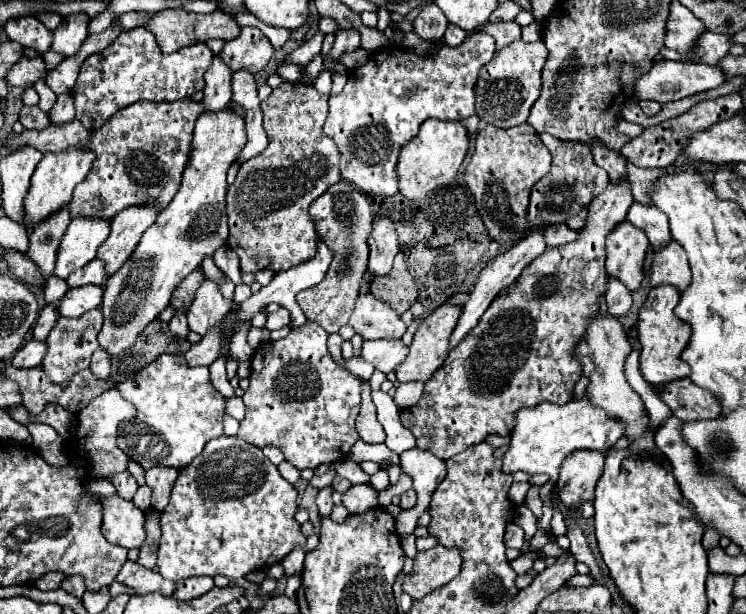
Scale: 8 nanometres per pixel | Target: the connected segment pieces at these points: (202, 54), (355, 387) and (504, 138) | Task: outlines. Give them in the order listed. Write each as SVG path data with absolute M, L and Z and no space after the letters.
M133 28L121 32L111 46L85 58L81 64L77 84L71 90L75 98L77 120L81 120L87 130L97 130L117 110L131 106L133 102L173 102L189 98L195 90L203 90L203 74L209 68L211 58L213 52L207 48L207 44L193 44L173 54L163 54L149 30Z
M307 322L305 326L299 326L299 328L293 328L289 332L287 338L283 340L277 340L277 342L265 342L263 346L259 346L253 354L253 360L251 360L251 376L249 376L249 382L251 386L245 390L243 394L243 402L245 402L245 408L247 408L247 416L245 420L241 422L241 428L239 428L239 438L253 444L253 446L277 446L283 454L285 454L285 460L291 462L293 466L297 466L299 470L305 470L305 468L317 468L319 464L323 462L337 462L337 460L343 460L349 456L349 450L351 446L357 442L357 430L355 430L355 420L357 420L357 414L359 414L359 402L361 402L361 382L351 376L345 368L341 368L339 364L335 364L335 360L331 358L329 350L327 350L327 332L321 330L321 326L317 326L317 322Z
M531 124L513 128L483 126L475 140L475 152L465 170L465 182L475 196L477 210L489 230L491 240L499 246L515 246L527 230L527 204L531 186L551 168L549 150Z

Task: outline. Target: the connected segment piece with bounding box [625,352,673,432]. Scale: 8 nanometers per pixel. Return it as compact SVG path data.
M631 352L627 358L627 368L625 368L627 380L633 386L633 390L641 396L645 408L649 410L649 426L653 432L657 432L667 418L671 418L671 408L653 392L653 388L645 382L639 370L639 352Z

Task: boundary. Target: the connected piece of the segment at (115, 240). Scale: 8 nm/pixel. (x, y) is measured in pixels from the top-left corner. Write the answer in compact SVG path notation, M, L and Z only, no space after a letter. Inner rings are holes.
M131 206L111 220L111 232L97 250L97 258L105 264L107 276L115 274L115 270L133 254L141 234L155 222L157 214L159 210L155 206Z

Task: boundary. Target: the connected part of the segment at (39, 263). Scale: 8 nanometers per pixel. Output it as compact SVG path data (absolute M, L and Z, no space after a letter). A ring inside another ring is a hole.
M65 206L65 210L59 210L57 214L53 214L53 218L49 218L49 222L41 222L41 226L37 226L37 230L33 230L29 236L27 254L33 260L33 264L37 266L37 270L41 272L45 282L53 276L57 242L61 242L61 234L65 232L65 226L69 226L69 222L71 222L71 218L69 218L69 210Z

